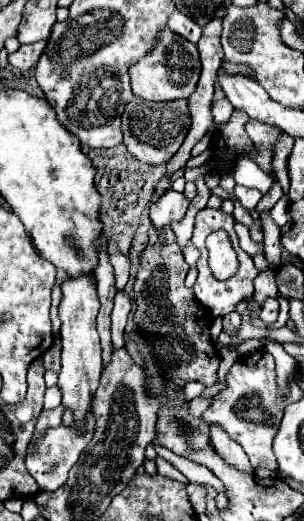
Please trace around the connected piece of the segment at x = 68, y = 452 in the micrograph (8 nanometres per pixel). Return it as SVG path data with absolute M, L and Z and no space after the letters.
M90 412L88 416L90 418L86 422L86 432L84 434L74 432L68 426L50 428L50 430L46 430L46 434L42 438L38 438L38 442L36 442L36 454L26 456L26 468L28 468L28 472L34 477L34 480L38 482L40 490L54 492L54 490L58 490L60 486L66 484L68 470L76 464L80 452L84 450L84 446L90 442L90 438L94 434L94 414Z

